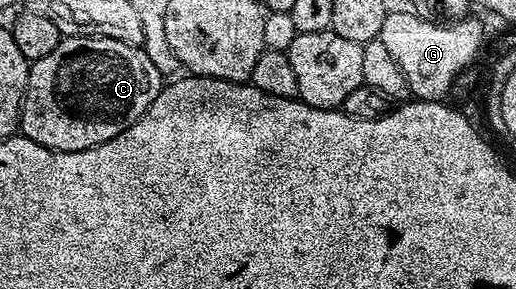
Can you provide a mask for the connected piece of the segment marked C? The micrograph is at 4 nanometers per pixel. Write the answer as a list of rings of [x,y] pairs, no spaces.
[[[67,37],[58,42],[52,55],[30,66],[26,94],[22,97],[21,136],[32,139],[56,153],[71,153],[108,143],[120,131],[132,127],[152,107],[156,95],[162,93],[164,74],[156,71],[156,63],[148,59],[146,50],[107,37]]]

